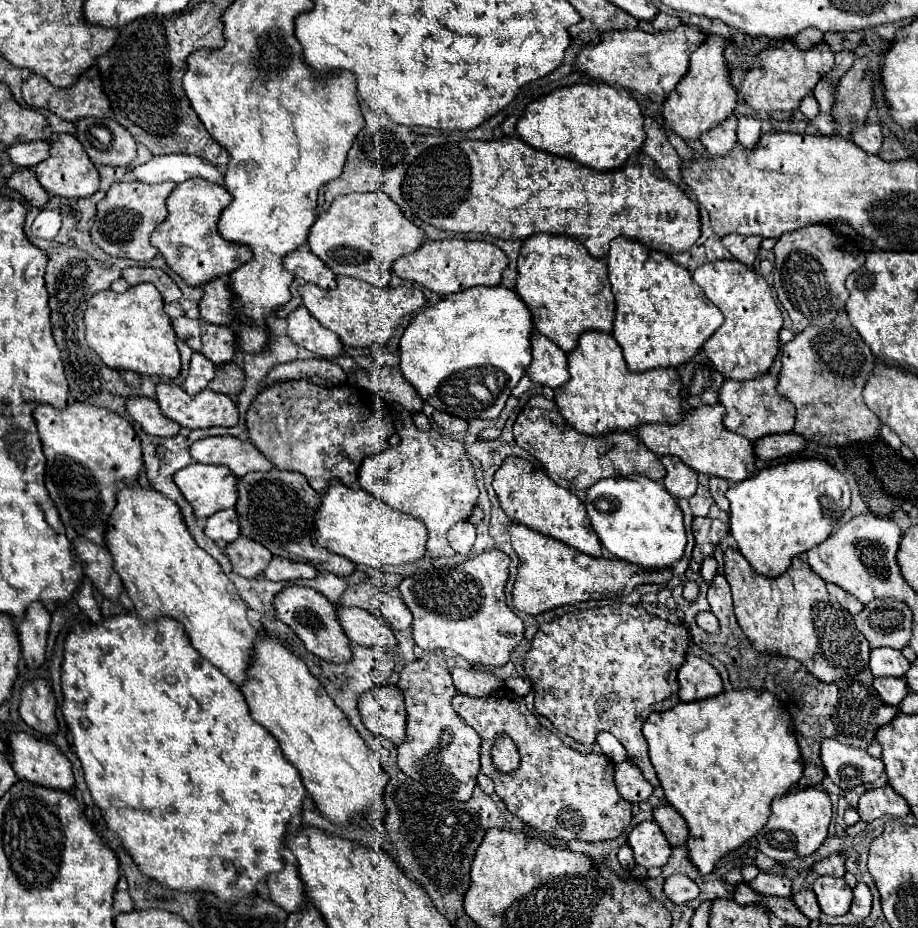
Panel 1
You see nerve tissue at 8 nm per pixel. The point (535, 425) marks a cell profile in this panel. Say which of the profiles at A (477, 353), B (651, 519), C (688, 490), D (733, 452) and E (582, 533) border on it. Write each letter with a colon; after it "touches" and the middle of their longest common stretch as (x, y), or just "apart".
A: apart
B: touches (625, 477)
C: touches (663, 467)
D: touches (647, 446)
E: touches (553, 480)

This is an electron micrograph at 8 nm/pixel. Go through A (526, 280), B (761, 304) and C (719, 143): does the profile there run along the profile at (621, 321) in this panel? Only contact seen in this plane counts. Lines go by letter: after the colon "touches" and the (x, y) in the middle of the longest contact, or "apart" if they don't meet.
A: touches (611, 293)
B: touches (713, 305)
C: apart

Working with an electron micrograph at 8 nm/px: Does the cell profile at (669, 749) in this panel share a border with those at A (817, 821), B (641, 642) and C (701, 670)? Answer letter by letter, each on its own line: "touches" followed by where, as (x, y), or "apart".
A: touches (770, 811)
B: touches (647, 742)
C: touches (702, 699)

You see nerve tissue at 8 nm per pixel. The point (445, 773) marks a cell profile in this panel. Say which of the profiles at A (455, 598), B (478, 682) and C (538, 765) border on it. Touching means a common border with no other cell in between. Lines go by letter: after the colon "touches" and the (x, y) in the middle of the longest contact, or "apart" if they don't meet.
A: touches (435, 651)
B: touches (453, 682)
C: touches (470, 727)

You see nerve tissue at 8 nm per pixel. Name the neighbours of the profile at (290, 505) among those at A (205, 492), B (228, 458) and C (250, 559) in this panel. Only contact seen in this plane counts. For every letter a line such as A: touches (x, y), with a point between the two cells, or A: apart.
A: touches (237, 493)
B: touches (256, 471)
C: touches (258, 542)

